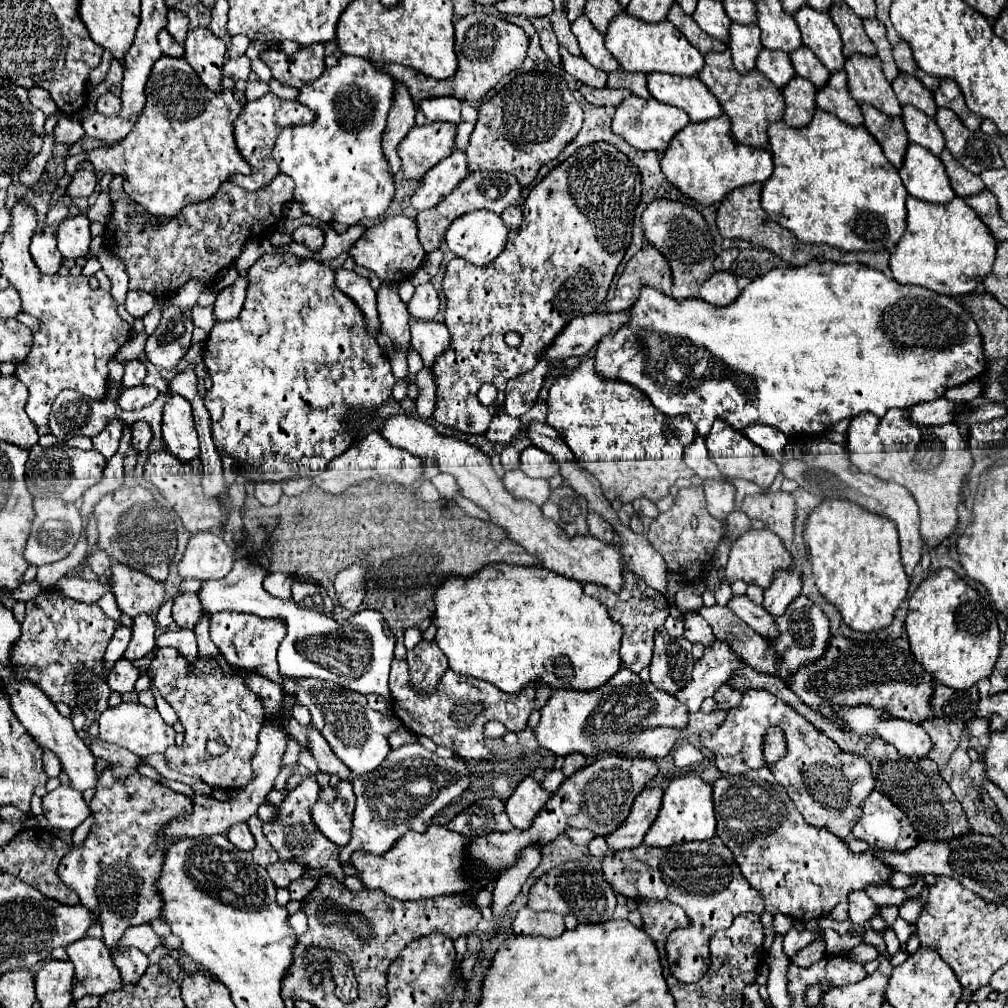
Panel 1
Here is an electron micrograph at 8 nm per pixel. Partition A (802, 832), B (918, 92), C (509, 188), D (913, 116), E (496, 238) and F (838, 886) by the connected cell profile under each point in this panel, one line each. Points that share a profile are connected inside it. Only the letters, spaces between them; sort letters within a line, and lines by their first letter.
A F
B
C
D
E

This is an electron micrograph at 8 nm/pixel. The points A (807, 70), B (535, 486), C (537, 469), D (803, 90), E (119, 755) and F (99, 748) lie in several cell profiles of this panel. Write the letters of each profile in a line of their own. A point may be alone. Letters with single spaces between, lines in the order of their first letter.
A
B
C
D
E F

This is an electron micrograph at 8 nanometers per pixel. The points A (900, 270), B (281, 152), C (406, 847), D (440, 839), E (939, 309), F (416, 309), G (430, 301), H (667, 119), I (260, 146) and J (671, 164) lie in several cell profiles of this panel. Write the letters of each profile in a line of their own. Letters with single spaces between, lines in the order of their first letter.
A
B
C D
E
F G
H
I
J

